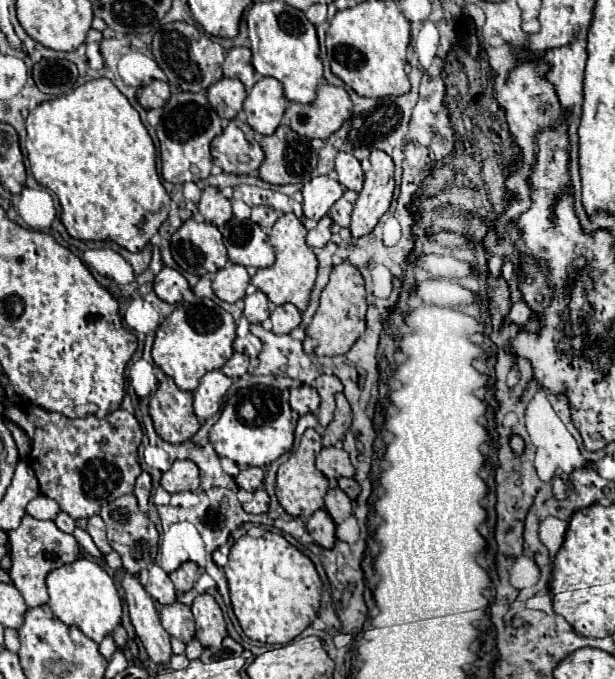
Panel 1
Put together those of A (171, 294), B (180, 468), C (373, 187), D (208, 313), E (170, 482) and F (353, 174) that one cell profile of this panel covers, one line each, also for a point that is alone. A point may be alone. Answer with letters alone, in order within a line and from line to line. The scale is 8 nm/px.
A
B E
C
D
F

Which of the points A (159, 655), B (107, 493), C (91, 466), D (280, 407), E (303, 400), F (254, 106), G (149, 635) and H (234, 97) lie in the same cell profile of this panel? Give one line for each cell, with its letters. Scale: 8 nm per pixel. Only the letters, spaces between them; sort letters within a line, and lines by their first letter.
A G
B C
D
E
F
H

